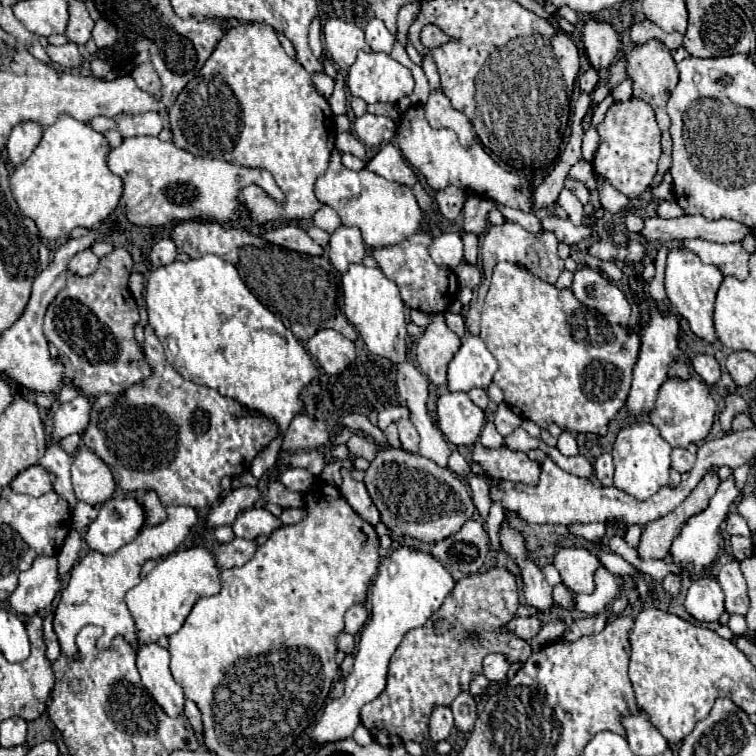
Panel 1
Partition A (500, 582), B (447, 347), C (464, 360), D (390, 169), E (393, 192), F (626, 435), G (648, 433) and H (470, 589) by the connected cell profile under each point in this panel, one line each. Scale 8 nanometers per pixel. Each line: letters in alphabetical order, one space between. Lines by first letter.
A H
B
C
D
E
F G

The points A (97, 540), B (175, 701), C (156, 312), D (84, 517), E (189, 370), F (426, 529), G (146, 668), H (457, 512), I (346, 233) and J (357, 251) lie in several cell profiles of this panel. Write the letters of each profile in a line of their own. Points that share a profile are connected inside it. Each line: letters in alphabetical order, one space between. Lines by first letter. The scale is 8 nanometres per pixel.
A
B G
C E
D
F H
I J

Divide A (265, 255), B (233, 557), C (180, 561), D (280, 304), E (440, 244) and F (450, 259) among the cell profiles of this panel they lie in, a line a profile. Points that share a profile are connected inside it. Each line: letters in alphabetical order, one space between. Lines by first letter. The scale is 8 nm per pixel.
A D
B
C
E F

